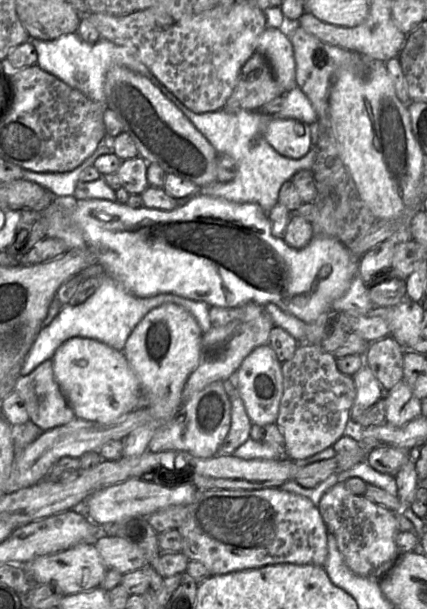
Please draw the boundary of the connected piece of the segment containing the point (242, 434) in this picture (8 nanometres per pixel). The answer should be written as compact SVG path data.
M233 379L223 382L231 405L231 425L224 441L215 456L232 455L250 438L252 423L246 413L244 403L236 389Z

